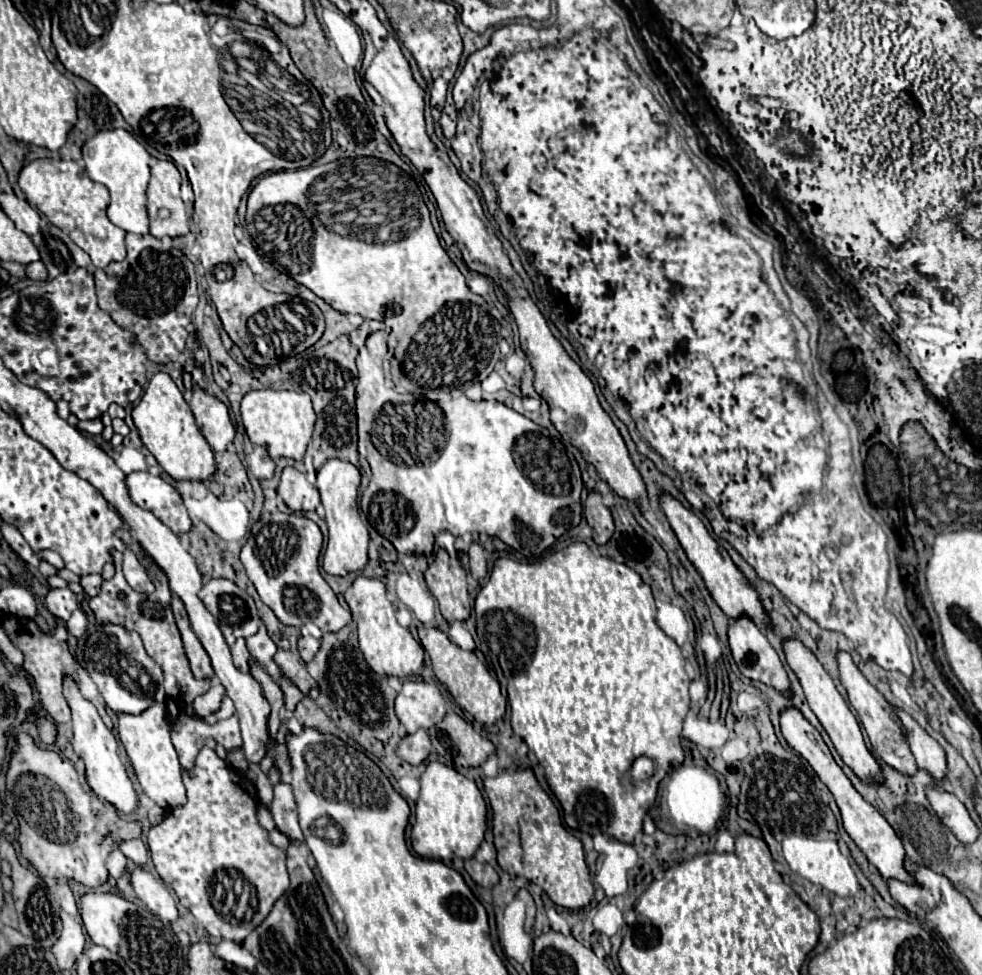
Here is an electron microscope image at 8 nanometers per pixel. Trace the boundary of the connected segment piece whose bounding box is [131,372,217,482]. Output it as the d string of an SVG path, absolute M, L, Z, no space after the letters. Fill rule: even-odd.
M157 372L151 378L145 394L135 404L131 416L139 430L143 444L149 448L149 452L157 458L161 468L173 480L189 480L189 482L201 480L203 482L215 472L215 468L217 468L215 454L213 454L211 446L207 444L205 436L201 434L199 426L195 424L191 408L187 406L183 394L179 392L179 388L175 386L175 382L171 380L169 374Z

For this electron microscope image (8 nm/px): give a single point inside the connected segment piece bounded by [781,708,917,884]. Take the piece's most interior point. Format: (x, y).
(868, 829)

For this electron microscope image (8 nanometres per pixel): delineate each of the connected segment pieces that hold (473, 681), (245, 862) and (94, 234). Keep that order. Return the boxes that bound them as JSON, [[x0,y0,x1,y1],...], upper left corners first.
[[419,628,507,724],[147,746,289,942],[19,158,125,268]]

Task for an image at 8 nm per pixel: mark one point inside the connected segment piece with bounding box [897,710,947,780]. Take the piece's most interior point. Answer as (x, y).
(929, 755)

